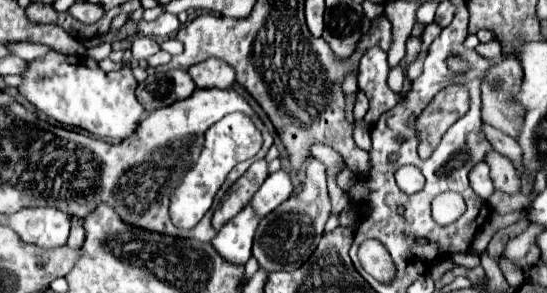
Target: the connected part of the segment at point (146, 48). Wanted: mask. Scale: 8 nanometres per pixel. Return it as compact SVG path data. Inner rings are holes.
M136 36L132 42L132 58L134 60L148 60L160 50L160 44L148 36Z

